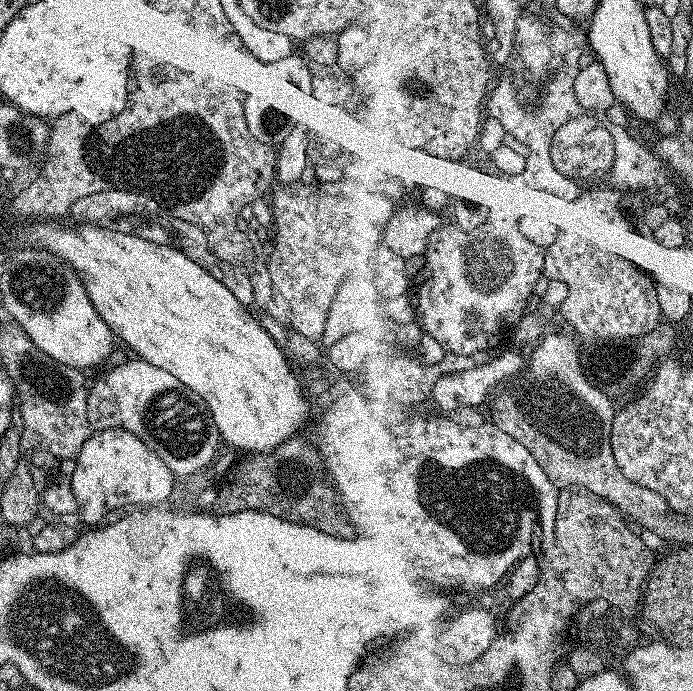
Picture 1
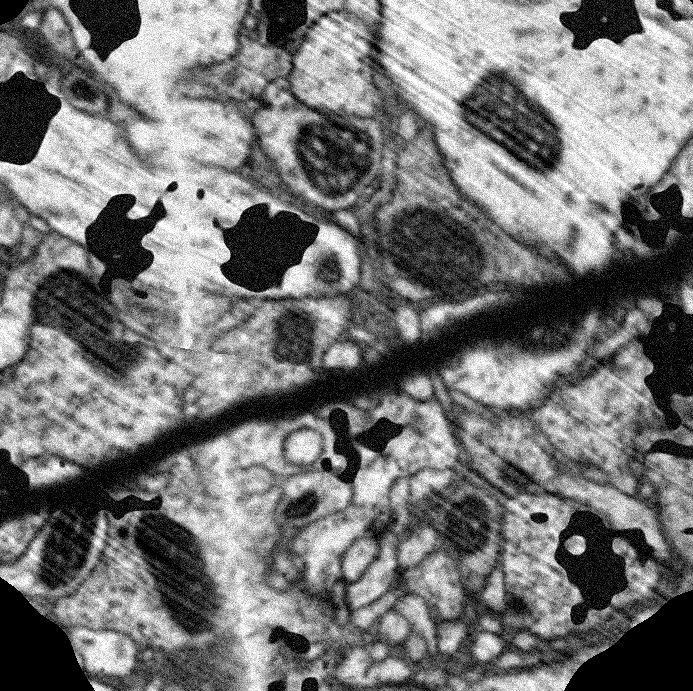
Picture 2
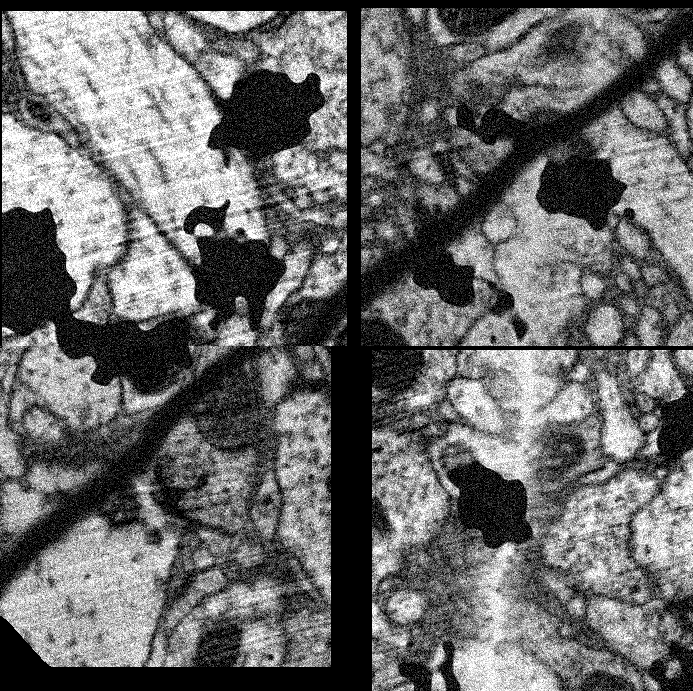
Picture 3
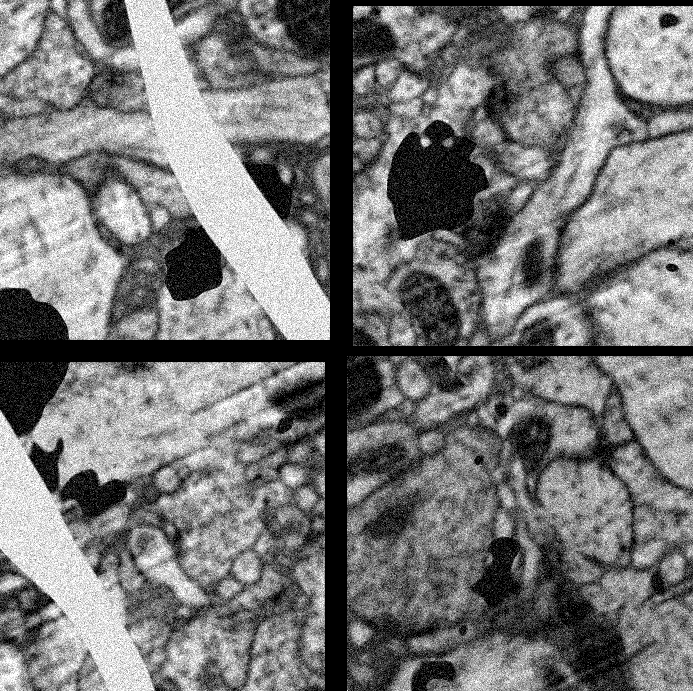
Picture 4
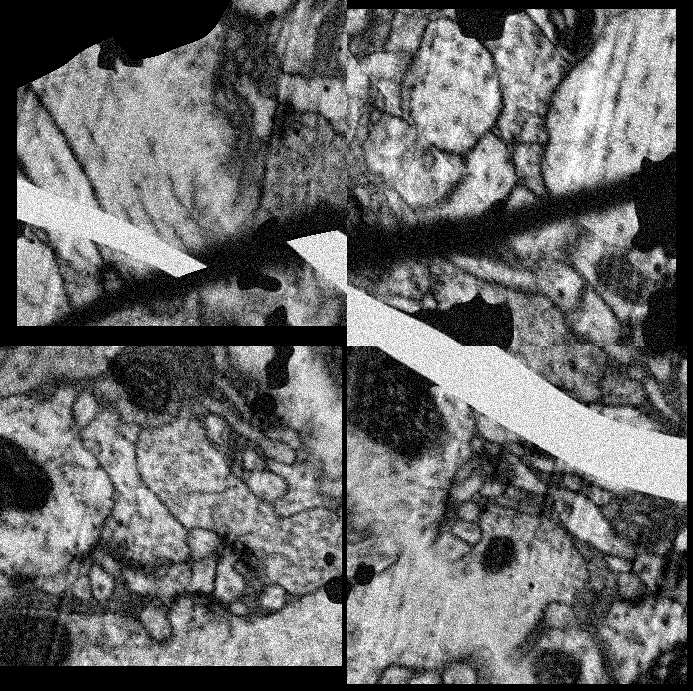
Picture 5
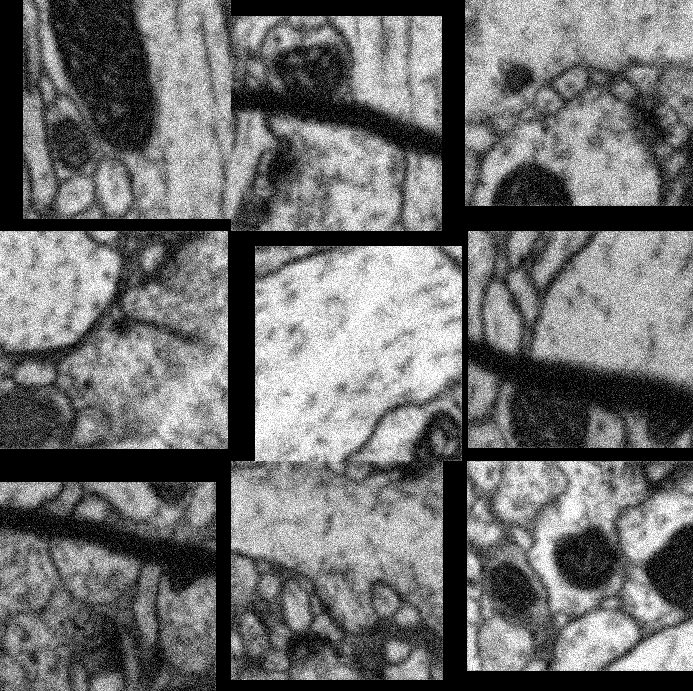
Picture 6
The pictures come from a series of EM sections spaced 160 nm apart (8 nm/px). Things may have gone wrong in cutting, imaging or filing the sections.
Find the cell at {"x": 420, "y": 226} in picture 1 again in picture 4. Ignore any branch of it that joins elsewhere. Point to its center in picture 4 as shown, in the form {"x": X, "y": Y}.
{"x": 216, "y": 515}

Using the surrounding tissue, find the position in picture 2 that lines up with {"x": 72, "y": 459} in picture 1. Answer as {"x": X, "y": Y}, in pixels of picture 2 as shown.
{"x": 292, "y": 50}

